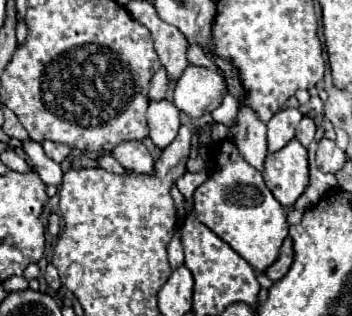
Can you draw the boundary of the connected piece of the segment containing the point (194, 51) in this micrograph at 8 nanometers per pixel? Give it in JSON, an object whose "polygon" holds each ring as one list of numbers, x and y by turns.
{"polygon":[[190,45,190,47,188,47,188,61,190,61,192,65,202,65,202,67,208,67,208,69,216,69,216,71,218,71,216,63,214,63,212,59,208,59,198,45]]}

